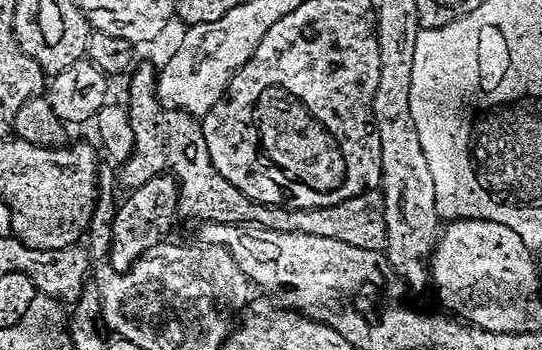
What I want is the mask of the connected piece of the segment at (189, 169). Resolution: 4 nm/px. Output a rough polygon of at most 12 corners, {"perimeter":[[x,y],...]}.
{"perimeter":[[130,72],[134,189],[179,184],[178,214],[383,251],[383,192],[317,209],[254,203],[213,165],[200,120]]}

